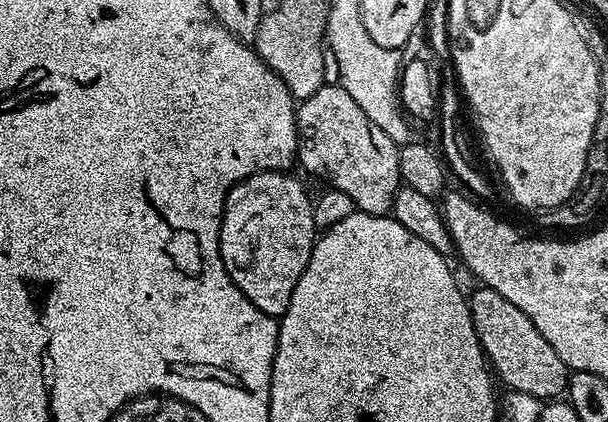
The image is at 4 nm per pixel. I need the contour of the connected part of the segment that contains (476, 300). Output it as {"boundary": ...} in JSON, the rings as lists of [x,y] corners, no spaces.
{"boundary":[[[478,286],[474,293],[469,293],[468,303],[478,343],[486,354],[493,375],[502,379],[506,390],[532,394],[543,402],[553,401],[565,393],[567,366],[560,362],[560,354],[548,346],[548,338],[544,338],[544,334],[532,326],[532,318],[528,318],[524,310],[512,306],[504,294],[485,286]]]}

